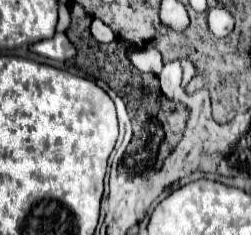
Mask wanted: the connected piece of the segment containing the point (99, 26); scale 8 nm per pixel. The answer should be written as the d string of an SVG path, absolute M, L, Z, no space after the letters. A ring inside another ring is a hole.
M92 19L90 33L92 33L92 37L94 37L98 43L110 43L110 41L116 39L114 33L112 33L112 29L110 29L108 25L104 25L100 19Z

